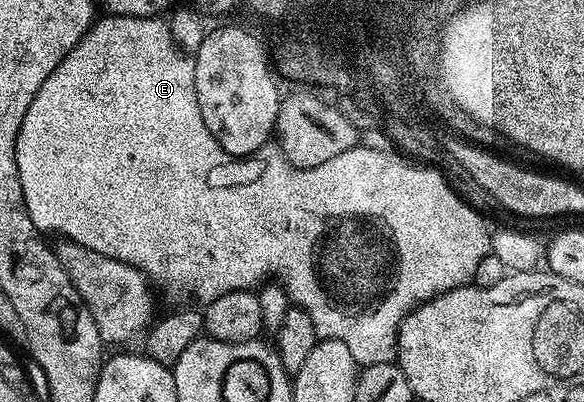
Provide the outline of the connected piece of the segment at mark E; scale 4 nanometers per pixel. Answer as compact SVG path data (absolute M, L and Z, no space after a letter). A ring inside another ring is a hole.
M102 16L102 20L100 17L59 62L47 82L39 86L39 94L35 94L17 135L19 182L23 186L27 210L38 227L65 232L61 234L79 246L135 268L150 281L158 280L163 291L177 292L181 300L194 296L201 306L210 304L228 292L257 290L274 280L289 297L290 305L312 320L318 337L343 342L343 346L351 350L351 358L355 358L358 366L394 363L397 359L397 335L406 316L445 292L468 285L475 274L475 266L479 266L479 262L490 255L493 246L491 228L485 225L484 218L477 213L478 209L458 195L436 168L417 162L408 164L409 160L396 151L380 152L377 146L360 146L343 150L335 154L335 158L314 168L294 168L285 166L284 157L279 154L264 160L261 154L242 158L223 150L211 130L207 130L203 114L199 114L193 56L178 51L169 33L168 23L156 16Z

